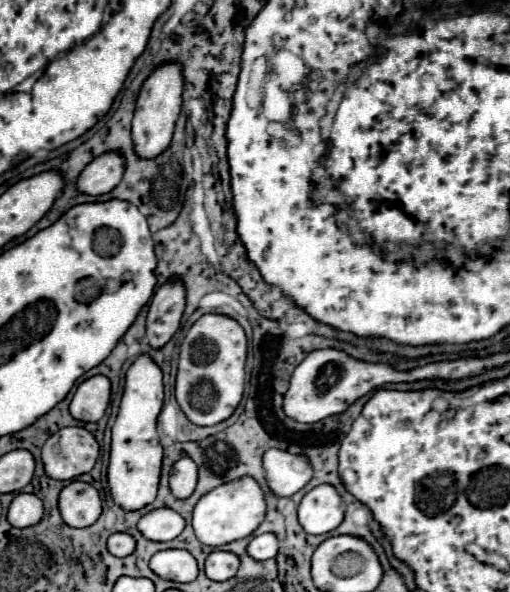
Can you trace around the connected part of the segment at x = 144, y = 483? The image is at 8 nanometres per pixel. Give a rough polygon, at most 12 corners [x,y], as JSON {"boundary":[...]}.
{"boundary":[[139,355],[125,375],[107,481],[127,511],[149,505],[163,447],[163,373]]}

